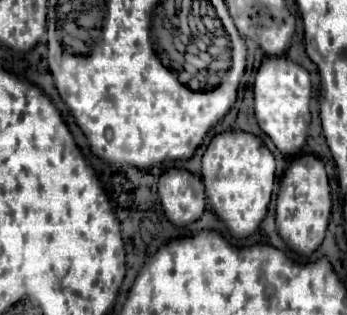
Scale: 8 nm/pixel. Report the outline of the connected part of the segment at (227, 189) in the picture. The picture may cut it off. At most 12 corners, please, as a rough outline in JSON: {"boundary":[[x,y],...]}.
{"boundary":[[250,133],[216,135],[202,157],[210,209],[254,235],[274,157]]}

